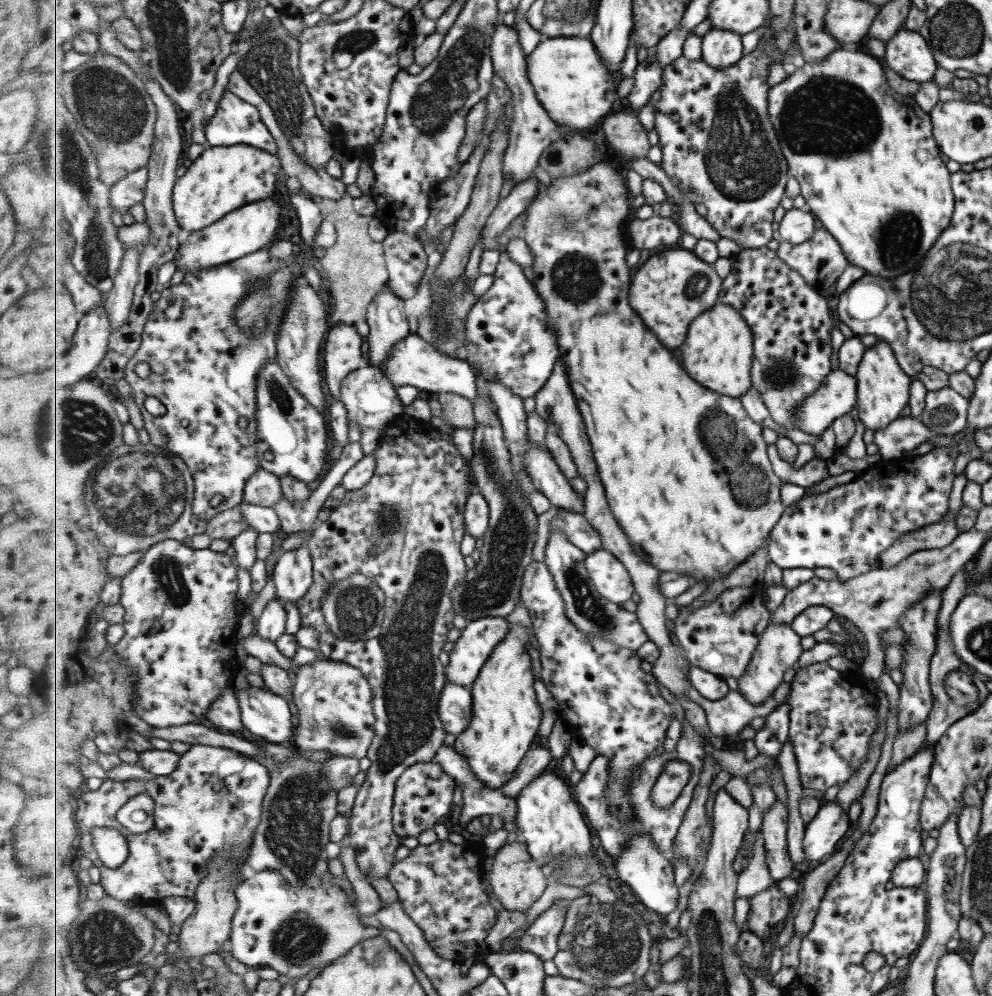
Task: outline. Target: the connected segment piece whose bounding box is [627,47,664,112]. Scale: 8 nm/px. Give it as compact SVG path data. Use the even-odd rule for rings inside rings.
M656 47L648 49L648 57L638 64L634 72L634 85L627 96L633 111L639 112L642 106L651 102L664 79L664 68L657 62Z

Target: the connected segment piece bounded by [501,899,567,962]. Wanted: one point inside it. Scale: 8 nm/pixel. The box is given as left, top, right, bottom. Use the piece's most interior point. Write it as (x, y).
(542, 937)

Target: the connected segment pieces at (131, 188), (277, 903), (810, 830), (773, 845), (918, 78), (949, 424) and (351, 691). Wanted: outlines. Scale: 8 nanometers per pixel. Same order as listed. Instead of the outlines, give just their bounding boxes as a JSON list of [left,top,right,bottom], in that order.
[[111,167,148,214],[229,871,380,978],[803,801,849,864],[761,801,795,881],[881,30,938,83],[919,388,968,436],[294,658,376,757]]

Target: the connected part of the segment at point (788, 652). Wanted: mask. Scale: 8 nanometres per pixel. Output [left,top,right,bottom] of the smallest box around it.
[738,623,804,705]

